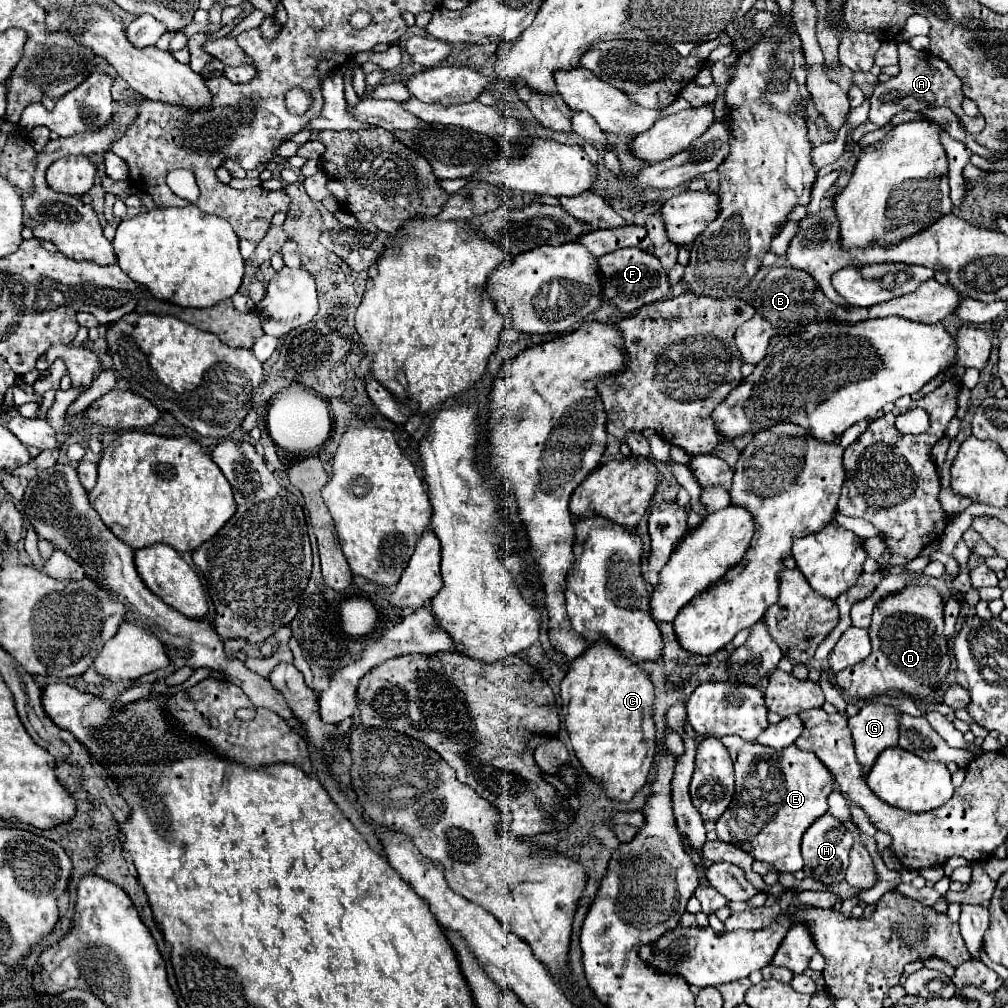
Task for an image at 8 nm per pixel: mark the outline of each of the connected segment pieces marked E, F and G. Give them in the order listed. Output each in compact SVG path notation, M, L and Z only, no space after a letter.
M725 736L721 738L725 748L731 754L733 768L735 768L735 794L727 808L727 812L721 814L717 820L717 836L723 842L729 842L747 854L751 854L755 860L767 862L773 866L775 872L791 872L803 870L803 856L801 856L801 836L805 830L827 812L827 796L833 790L833 776L827 772L825 764L813 754L803 752L795 746L785 748L783 752L771 752L771 748L763 748L751 742L741 740L739 736Z
M623 248L607 256L601 256L597 262L599 262L599 272L603 274L605 296L623 312L635 312L645 304L661 302L671 292L669 278L657 256L653 254L647 254L637 248Z
M869 704L867 708L861 708L857 716L849 718L849 730L855 740L855 754L861 760L865 774L871 770L875 758L885 748L897 746L899 716L901 710L893 710L893 706Z

